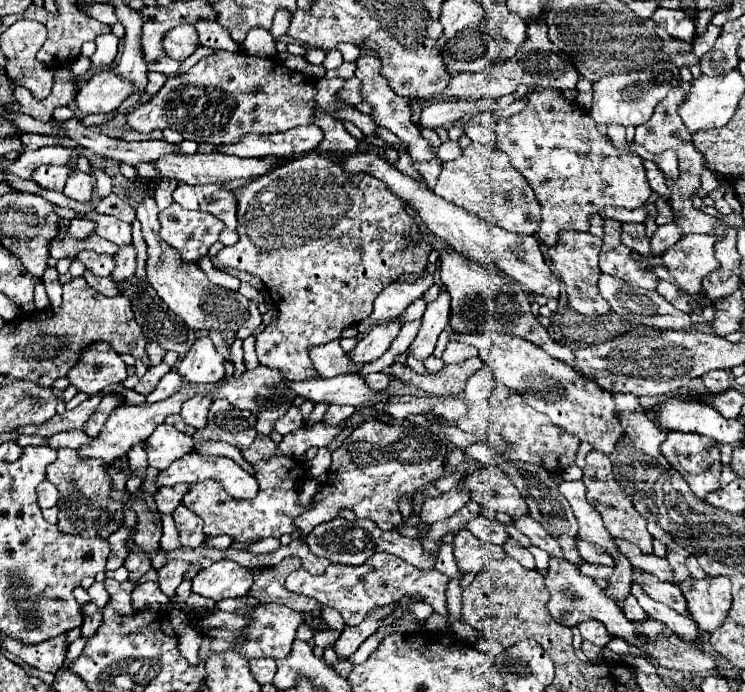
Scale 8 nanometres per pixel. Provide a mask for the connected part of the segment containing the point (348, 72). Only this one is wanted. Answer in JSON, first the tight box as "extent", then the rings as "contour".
{"extent":[326,61,356,79],"contour":[[[344,61],[338,69],[326,71],[326,77],[328,77],[328,79],[332,79],[332,77],[344,77],[344,79],[350,79],[350,77],[354,77],[354,71],[356,71],[356,65]]]}

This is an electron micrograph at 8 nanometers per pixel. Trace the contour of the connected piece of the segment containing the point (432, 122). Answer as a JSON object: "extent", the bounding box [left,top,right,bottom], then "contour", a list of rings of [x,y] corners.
{"extent":[420,99,498,129],"contour":[[[490,99],[434,101],[424,107],[420,125],[436,129],[436,127],[450,125],[467,114],[477,115],[484,111],[494,111],[494,109],[498,109],[498,101],[490,101]]]}

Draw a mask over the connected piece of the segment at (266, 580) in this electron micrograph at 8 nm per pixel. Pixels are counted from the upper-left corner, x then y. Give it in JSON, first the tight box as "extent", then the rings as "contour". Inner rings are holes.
{"extent":[248,557,320,615],"contour":[[[286,557],[280,565],[274,567],[264,567],[254,573],[254,585],[248,595],[260,599],[260,603],[280,603],[288,605],[294,611],[306,611],[312,615],[320,615],[318,601],[312,597],[302,597],[298,593],[292,593],[284,587],[284,579],[292,569],[300,567],[298,557]]]}

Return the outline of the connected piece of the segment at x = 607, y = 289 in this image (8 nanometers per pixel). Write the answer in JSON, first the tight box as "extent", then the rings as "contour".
{"extent":[598,275,694,329],"contour":[[[602,275],[600,281],[598,281],[598,287],[600,287],[600,295],[610,303],[612,311],[622,315],[626,321],[630,321],[634,325],[646,325],[646,327],[652,327],[652,329],[684,329],[684,323],[686,323],[686,329],[690,329],[694,325],[688,313],[678,311],[674,305],[670,305],[656,291],[630,287],[624,281],[620,281],[620,279],[612,277],[612,275]]]}

